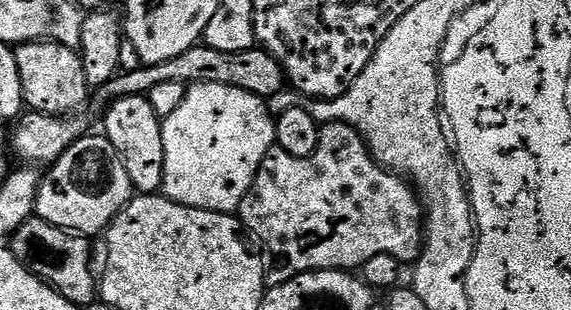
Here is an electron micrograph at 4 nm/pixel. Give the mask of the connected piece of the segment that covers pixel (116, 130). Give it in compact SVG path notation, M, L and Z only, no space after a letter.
M145 95L124 97L106 108L104 118L106 118L105 137L116 149L116 153L120 153L120 161L124 161L124 169L128 169L128 177L135 192L139 195L161 192L164 181L162 120L159 119L156 109L152 109L149 98Z

